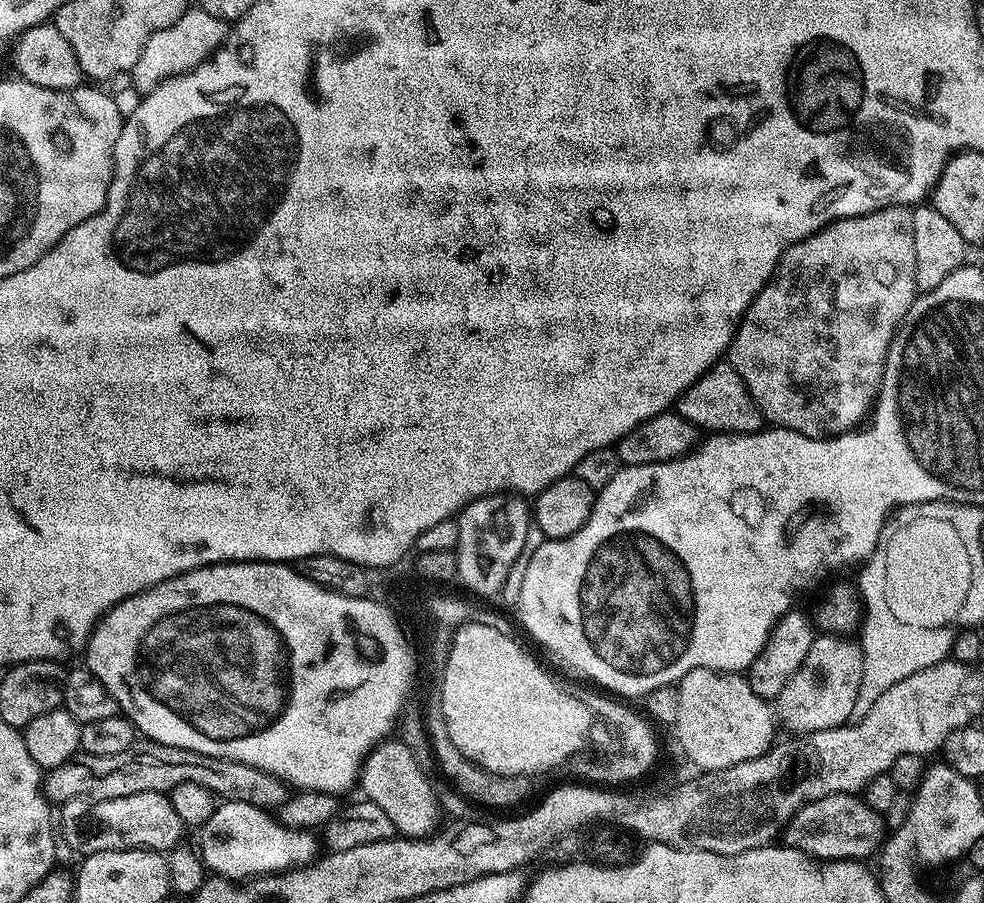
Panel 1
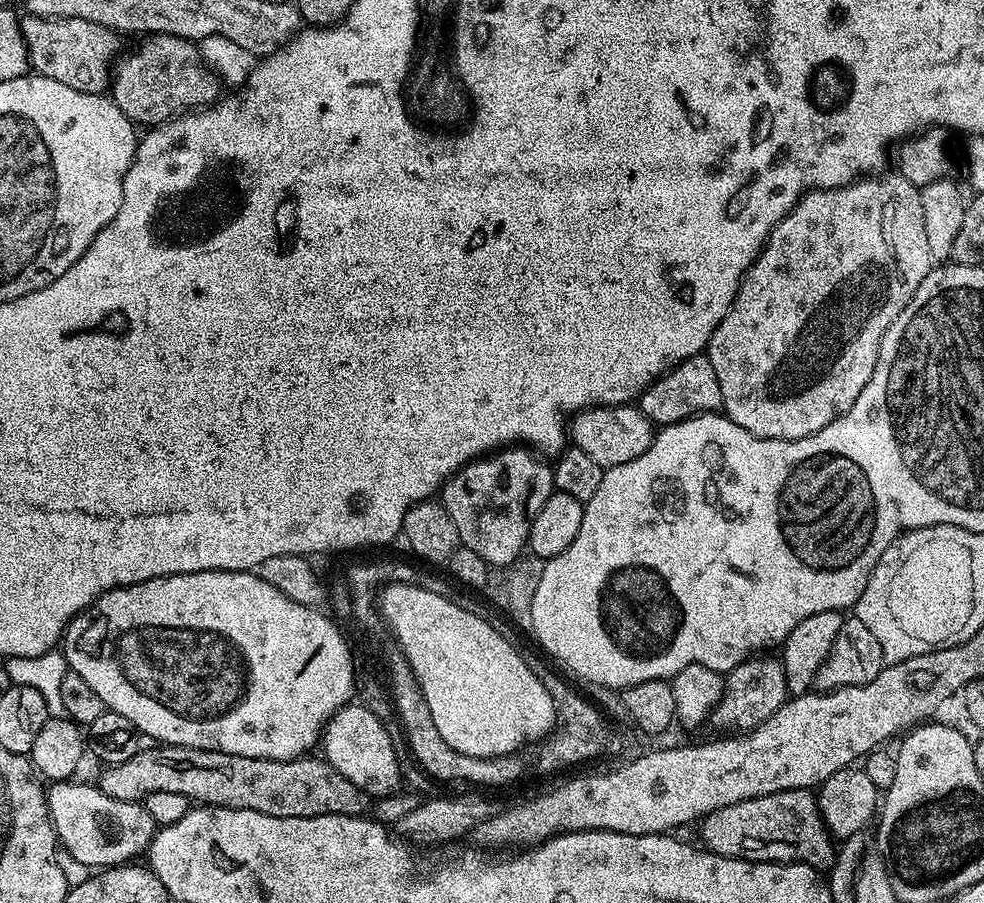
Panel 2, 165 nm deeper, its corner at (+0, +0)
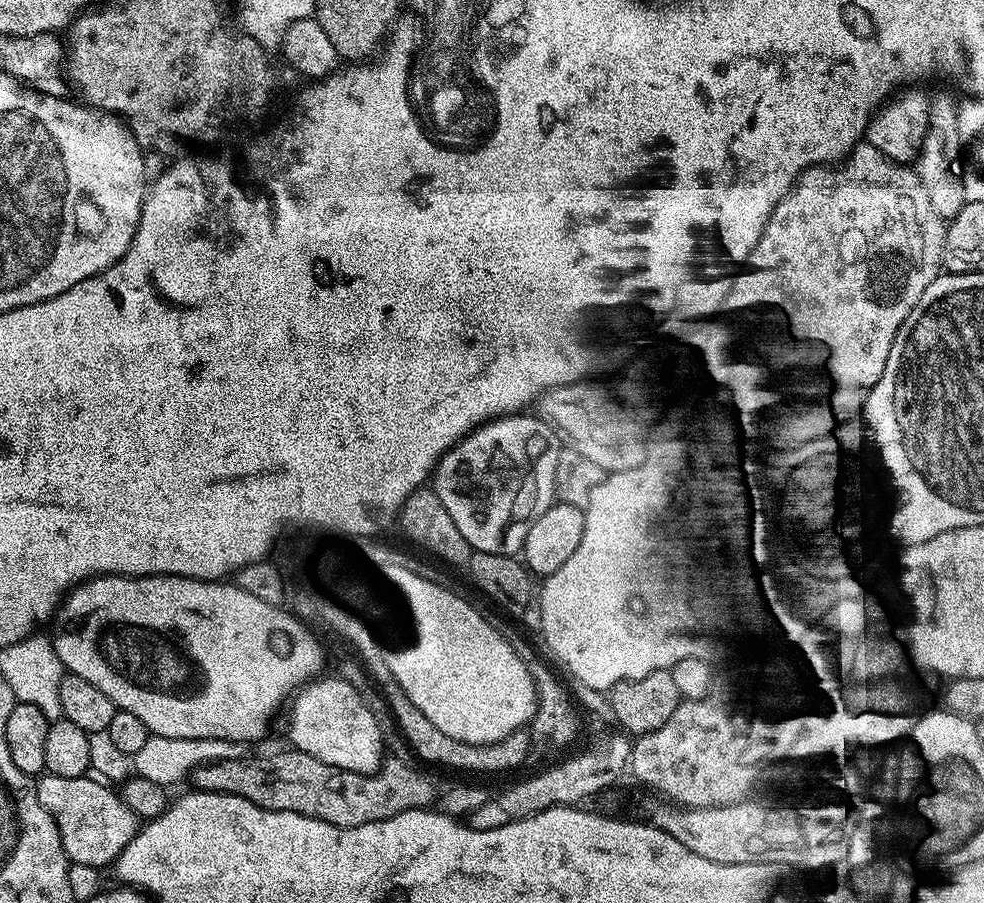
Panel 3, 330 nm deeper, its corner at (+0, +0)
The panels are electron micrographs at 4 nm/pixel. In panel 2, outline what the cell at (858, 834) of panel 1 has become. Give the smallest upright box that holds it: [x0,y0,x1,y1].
[698,788,838,870]

